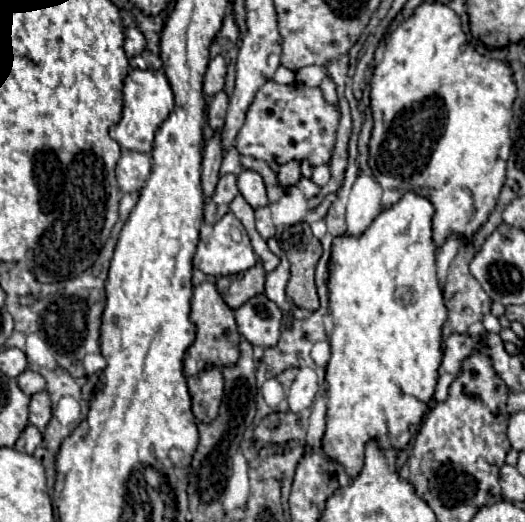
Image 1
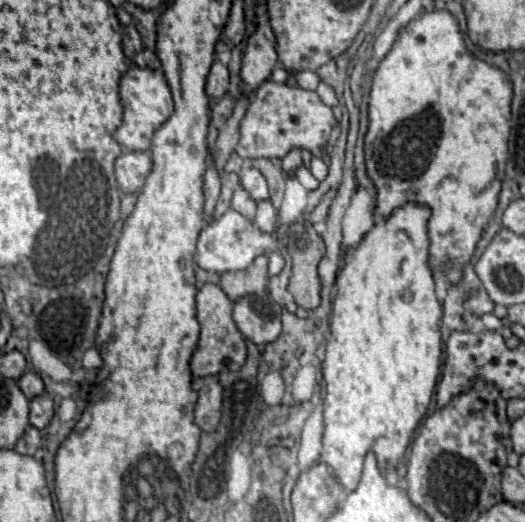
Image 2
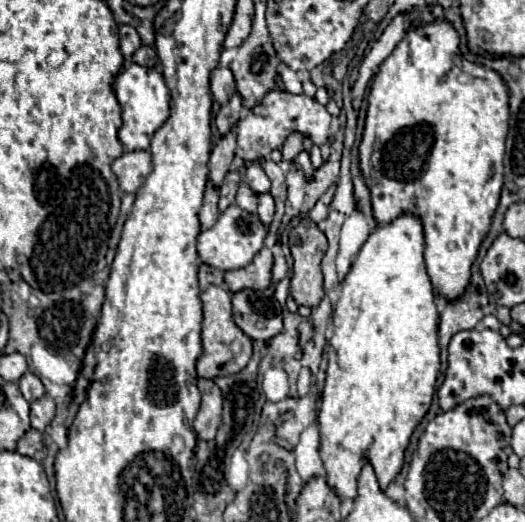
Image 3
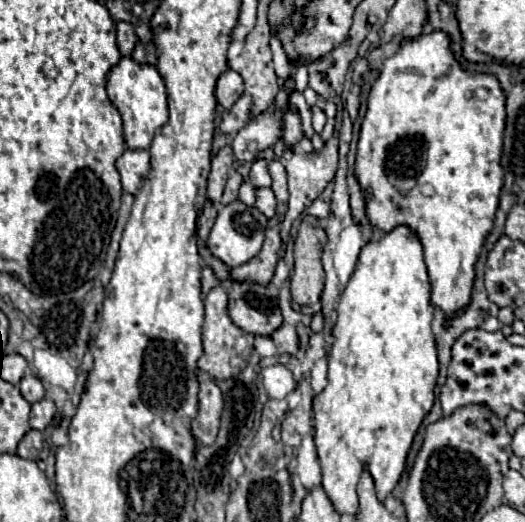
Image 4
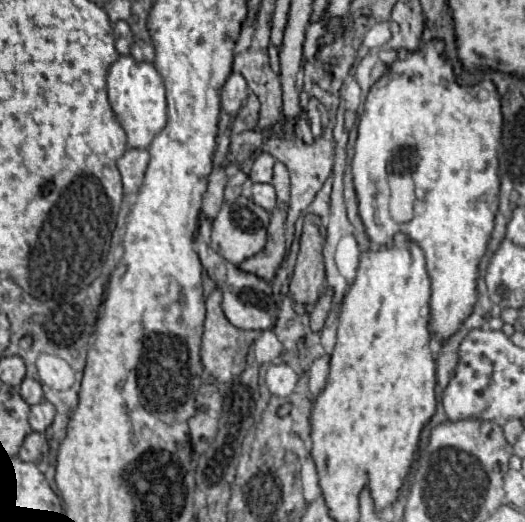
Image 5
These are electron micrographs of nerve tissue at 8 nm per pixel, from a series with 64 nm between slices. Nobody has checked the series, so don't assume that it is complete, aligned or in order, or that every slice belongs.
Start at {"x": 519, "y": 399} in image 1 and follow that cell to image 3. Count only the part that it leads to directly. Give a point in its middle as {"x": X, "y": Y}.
{"x": 516, "y": 414}

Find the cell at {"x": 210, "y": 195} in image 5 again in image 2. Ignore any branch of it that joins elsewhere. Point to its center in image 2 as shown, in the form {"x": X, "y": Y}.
{"x": 227, "y": 142}

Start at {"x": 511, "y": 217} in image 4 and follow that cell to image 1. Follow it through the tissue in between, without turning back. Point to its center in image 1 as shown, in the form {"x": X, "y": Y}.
{"x": 519, "y": 213}

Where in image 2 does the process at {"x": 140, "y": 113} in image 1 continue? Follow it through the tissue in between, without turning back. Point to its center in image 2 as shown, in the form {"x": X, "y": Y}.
{"x": 147, "y": 102}

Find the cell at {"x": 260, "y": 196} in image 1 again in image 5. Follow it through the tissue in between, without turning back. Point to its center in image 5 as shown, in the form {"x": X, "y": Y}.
{"x": 263, "y": 171}

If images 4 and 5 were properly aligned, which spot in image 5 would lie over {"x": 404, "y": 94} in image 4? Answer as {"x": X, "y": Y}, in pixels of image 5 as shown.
{"x": 404, "y": 94}

